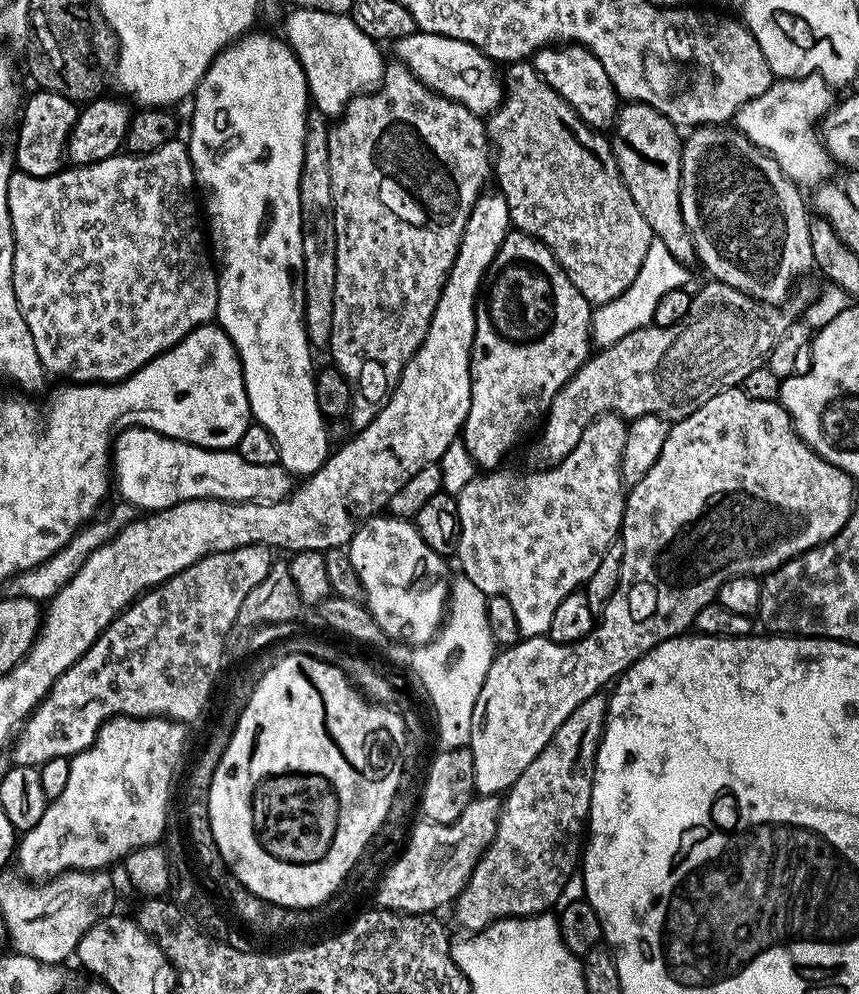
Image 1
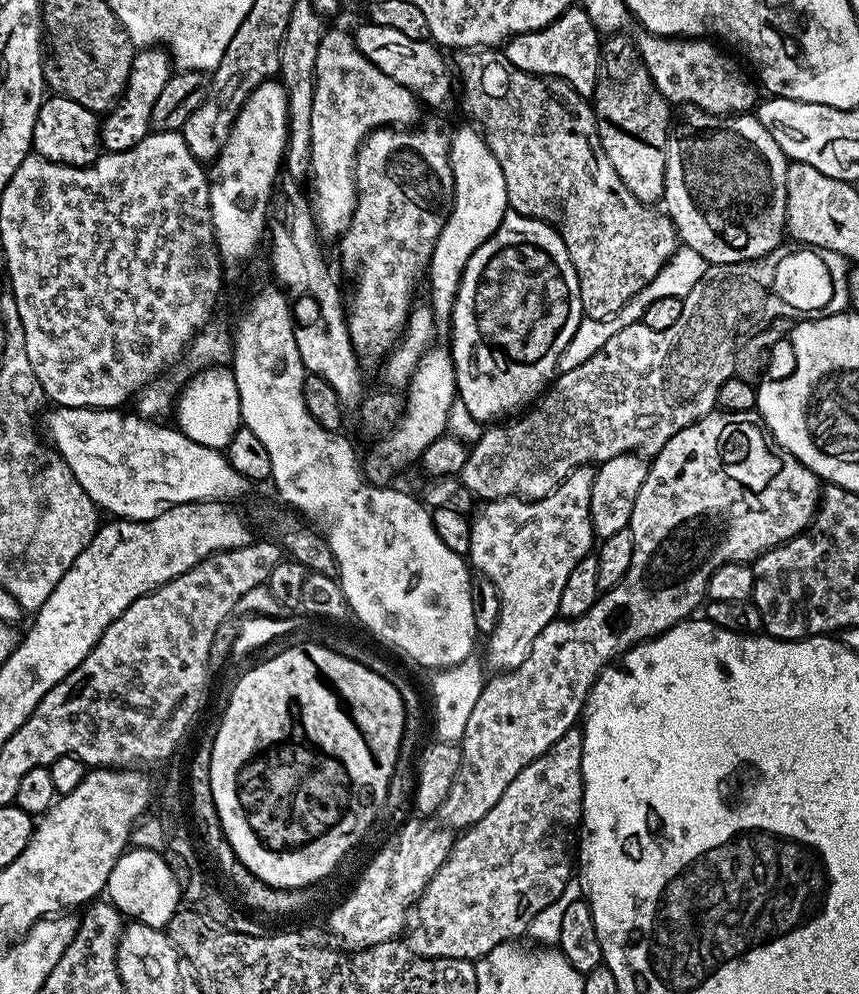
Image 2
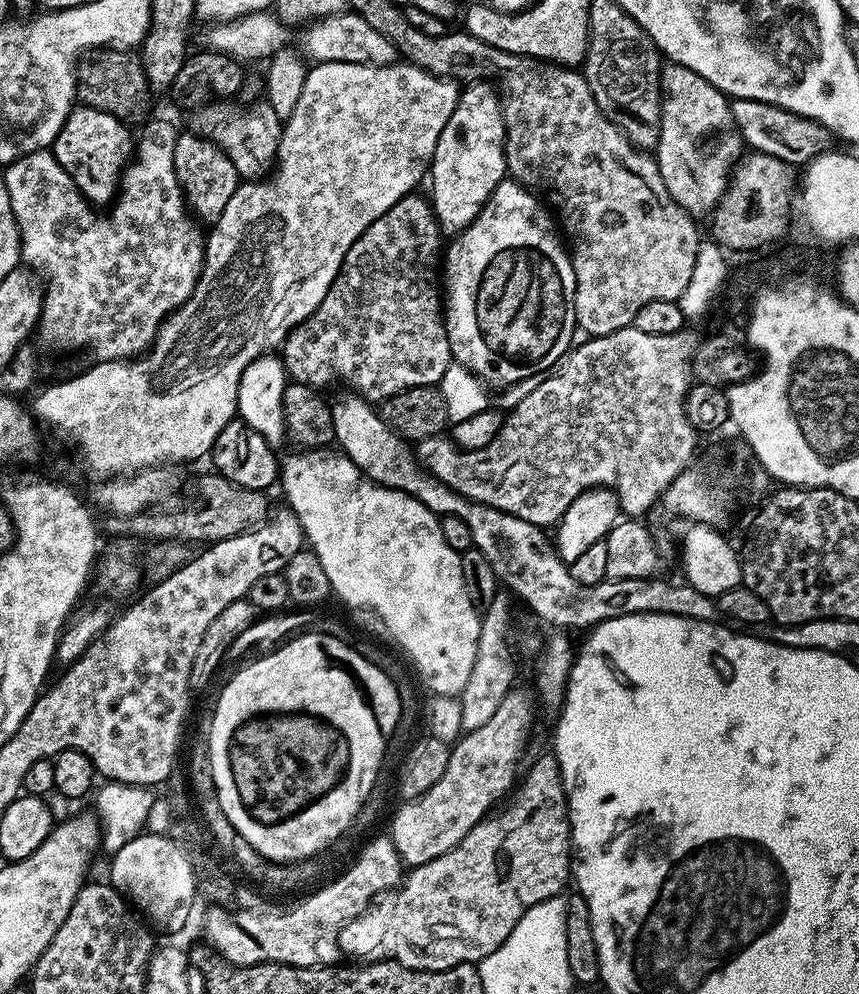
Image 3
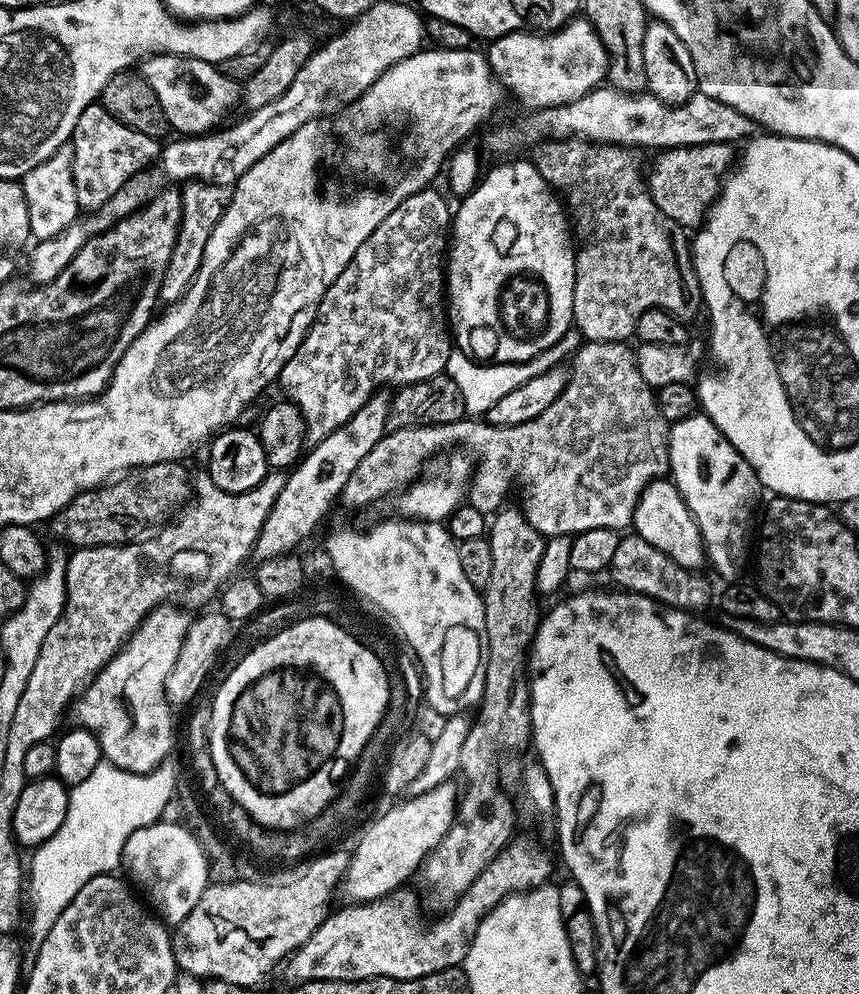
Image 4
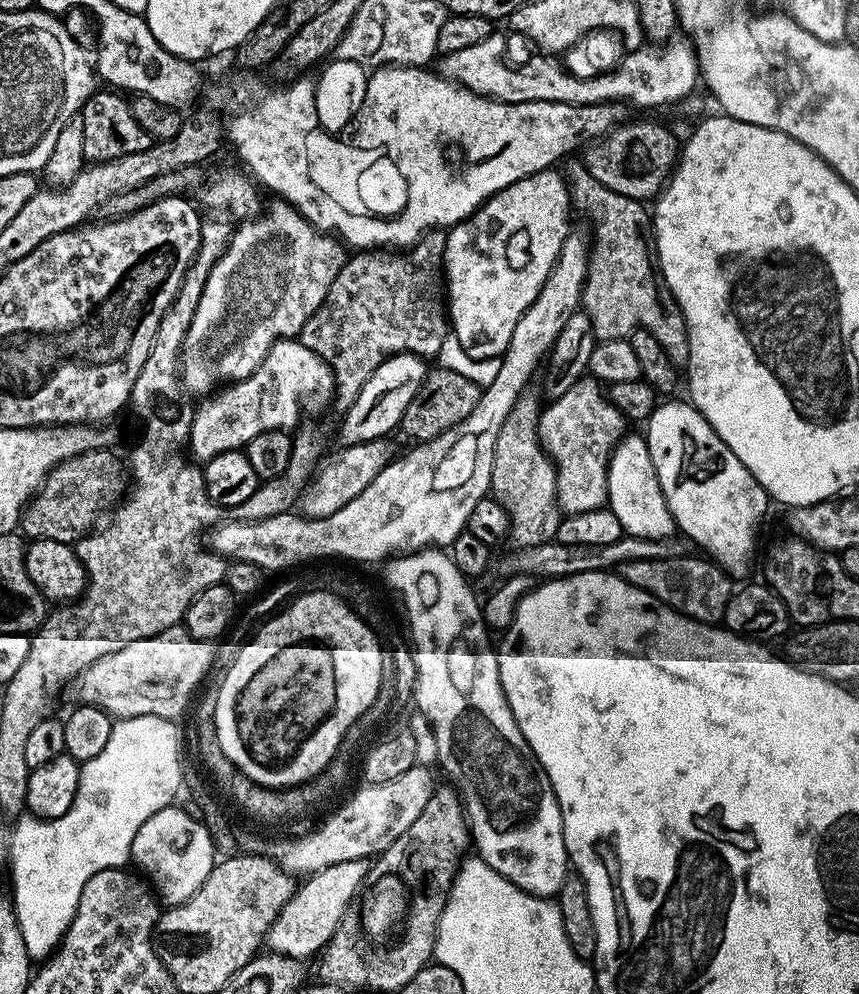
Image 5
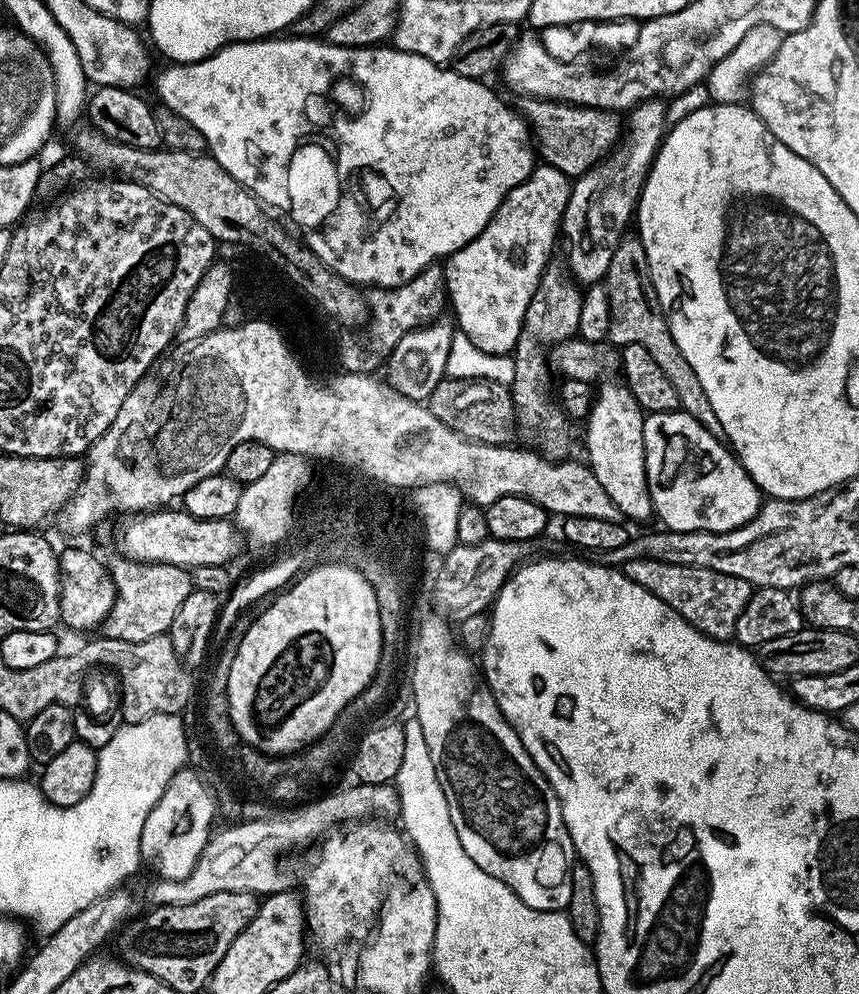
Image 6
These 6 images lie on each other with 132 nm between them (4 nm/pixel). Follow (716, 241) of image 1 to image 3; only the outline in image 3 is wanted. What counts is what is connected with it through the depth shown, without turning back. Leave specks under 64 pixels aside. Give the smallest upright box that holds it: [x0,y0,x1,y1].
[654,63,746,218]

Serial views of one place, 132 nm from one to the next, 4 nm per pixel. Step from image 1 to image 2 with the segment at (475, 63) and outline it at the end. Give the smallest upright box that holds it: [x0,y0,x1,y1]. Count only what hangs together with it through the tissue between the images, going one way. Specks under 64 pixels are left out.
[354,22,454,108]

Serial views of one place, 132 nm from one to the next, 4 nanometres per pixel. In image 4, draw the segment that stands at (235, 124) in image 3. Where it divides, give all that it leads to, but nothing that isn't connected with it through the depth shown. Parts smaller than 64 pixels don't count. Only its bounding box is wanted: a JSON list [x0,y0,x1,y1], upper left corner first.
[140,55,242,134]

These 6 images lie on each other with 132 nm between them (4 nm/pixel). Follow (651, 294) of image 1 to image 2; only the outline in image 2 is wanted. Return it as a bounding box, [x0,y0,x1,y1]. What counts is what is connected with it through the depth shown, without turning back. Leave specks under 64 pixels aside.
[557,246,706,372]

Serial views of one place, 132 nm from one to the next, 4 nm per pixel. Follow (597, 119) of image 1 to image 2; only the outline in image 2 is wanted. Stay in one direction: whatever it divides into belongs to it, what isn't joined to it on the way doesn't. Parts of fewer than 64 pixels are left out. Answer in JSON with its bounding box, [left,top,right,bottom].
[502,6,602,98]

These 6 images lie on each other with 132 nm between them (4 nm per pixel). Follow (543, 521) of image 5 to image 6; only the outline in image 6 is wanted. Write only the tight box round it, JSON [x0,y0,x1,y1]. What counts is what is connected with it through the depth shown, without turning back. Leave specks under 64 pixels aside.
[510,262,582,461]

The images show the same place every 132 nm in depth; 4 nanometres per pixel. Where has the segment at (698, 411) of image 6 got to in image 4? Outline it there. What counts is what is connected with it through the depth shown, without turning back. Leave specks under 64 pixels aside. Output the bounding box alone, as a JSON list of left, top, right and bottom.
[532,138,701,341]

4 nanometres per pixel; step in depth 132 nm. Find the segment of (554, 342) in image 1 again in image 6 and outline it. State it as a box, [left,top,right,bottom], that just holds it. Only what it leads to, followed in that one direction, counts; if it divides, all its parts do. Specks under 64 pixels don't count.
[443,163,569,356]

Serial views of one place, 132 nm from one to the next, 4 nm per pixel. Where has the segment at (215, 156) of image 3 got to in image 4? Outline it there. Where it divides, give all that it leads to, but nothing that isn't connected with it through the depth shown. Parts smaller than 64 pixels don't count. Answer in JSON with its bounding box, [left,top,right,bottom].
[159,181,232,305]

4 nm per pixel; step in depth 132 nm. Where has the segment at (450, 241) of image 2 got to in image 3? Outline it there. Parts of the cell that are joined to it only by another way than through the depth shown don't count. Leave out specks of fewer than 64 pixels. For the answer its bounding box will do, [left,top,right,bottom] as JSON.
[430,82,508,232]

